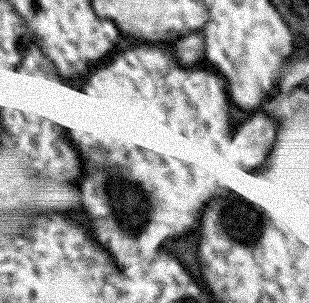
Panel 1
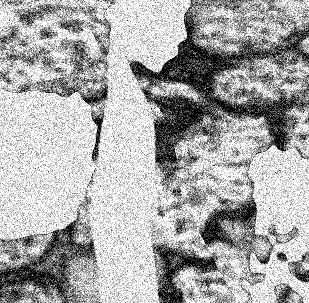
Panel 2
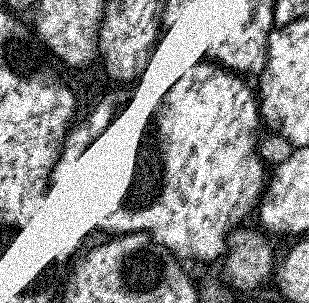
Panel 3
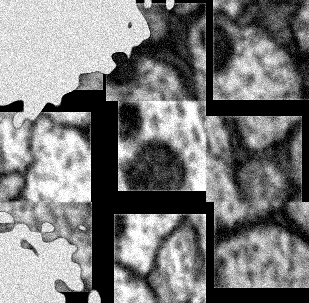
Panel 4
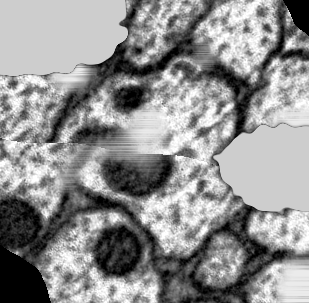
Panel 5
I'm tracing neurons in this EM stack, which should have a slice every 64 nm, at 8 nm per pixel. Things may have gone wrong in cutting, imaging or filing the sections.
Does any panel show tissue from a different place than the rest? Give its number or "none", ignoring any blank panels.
none

